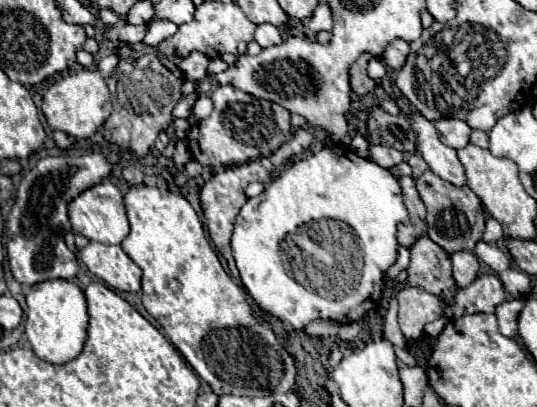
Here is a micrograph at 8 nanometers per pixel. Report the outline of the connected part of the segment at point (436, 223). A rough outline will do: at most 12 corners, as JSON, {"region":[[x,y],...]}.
{"region":[[432,171],[416,179],[428,235],[446,253],[472,251],[486,215],[468,187]]}

